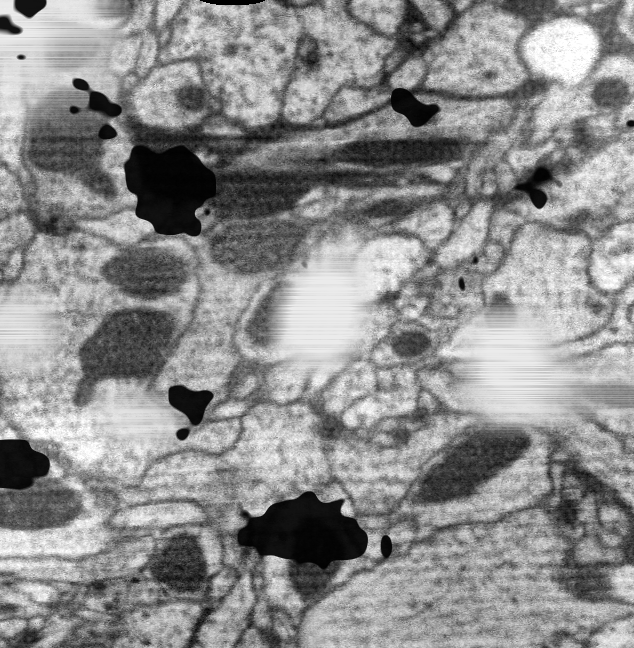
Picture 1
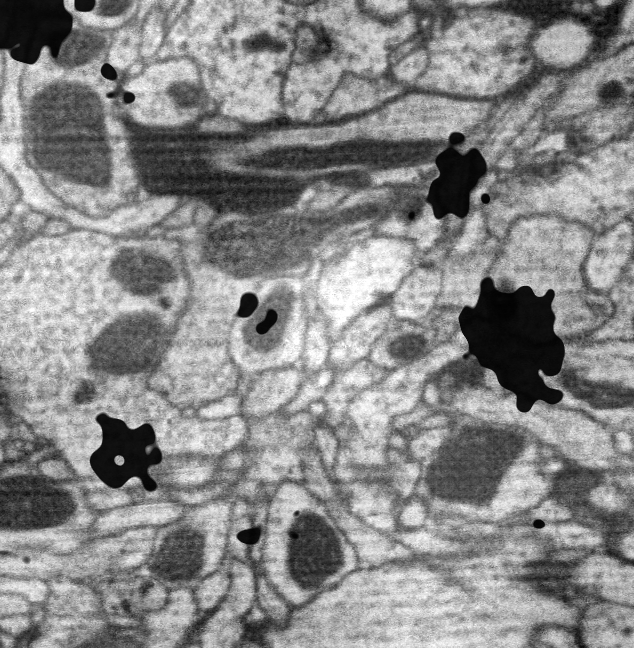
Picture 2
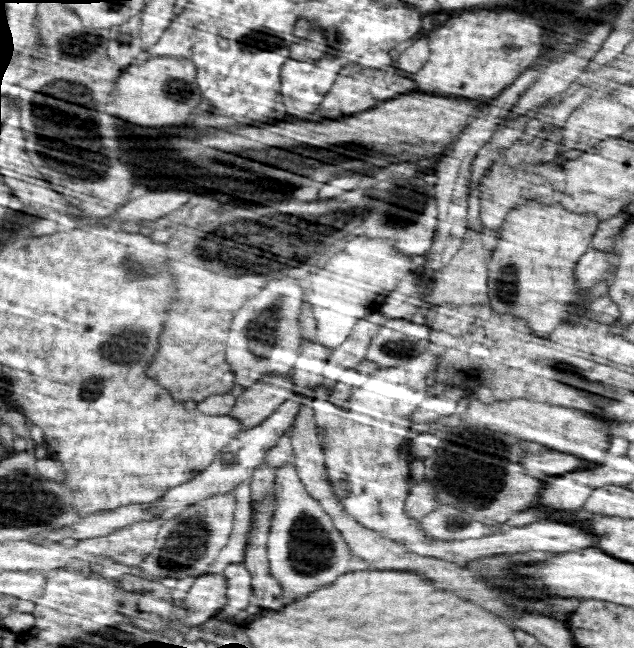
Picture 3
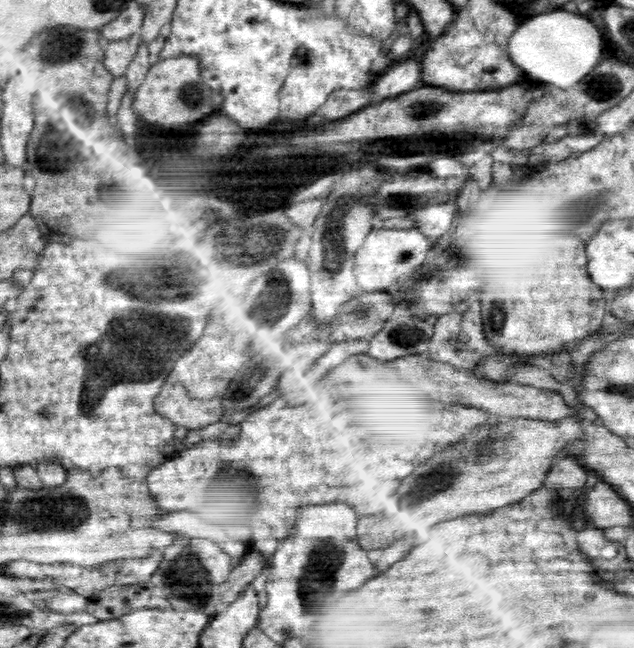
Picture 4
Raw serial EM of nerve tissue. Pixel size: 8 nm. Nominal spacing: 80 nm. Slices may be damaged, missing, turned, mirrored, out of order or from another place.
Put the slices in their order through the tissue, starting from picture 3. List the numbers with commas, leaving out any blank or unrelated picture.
3, 2, 1, 4

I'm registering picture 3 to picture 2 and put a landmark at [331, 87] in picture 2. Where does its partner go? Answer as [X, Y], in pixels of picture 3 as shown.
[331, 87]

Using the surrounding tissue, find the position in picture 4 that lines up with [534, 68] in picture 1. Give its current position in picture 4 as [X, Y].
[529, 62]

